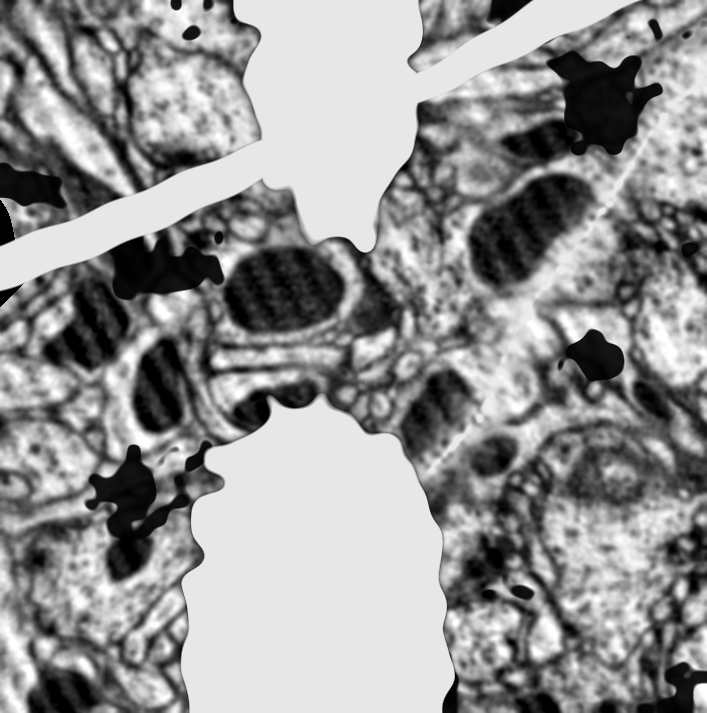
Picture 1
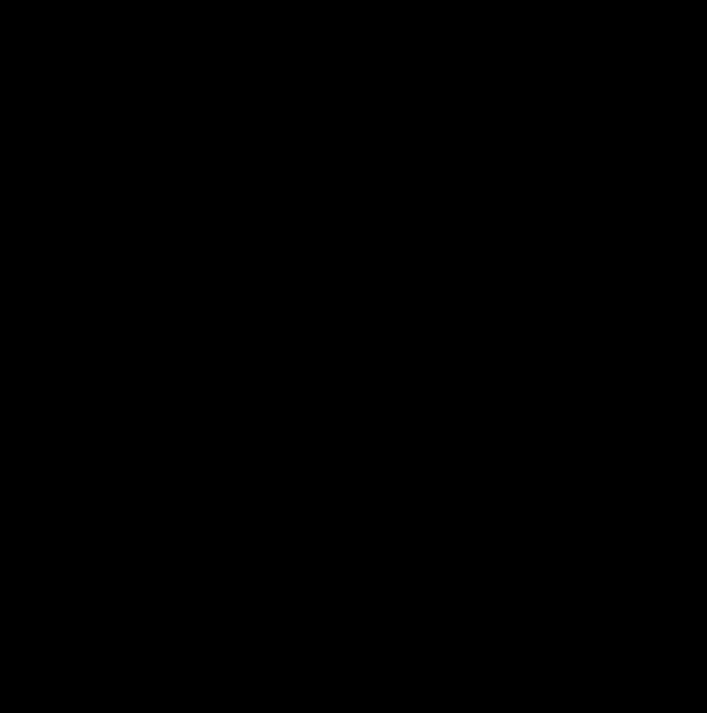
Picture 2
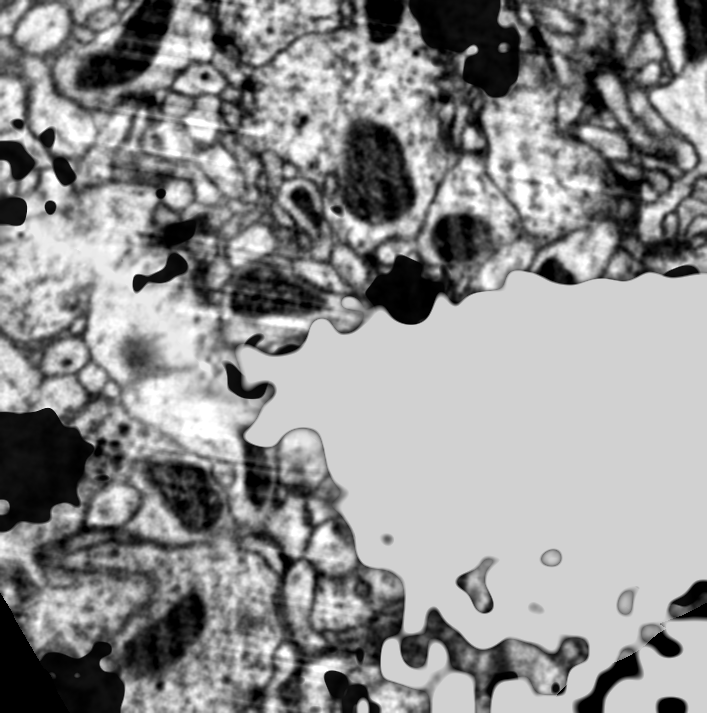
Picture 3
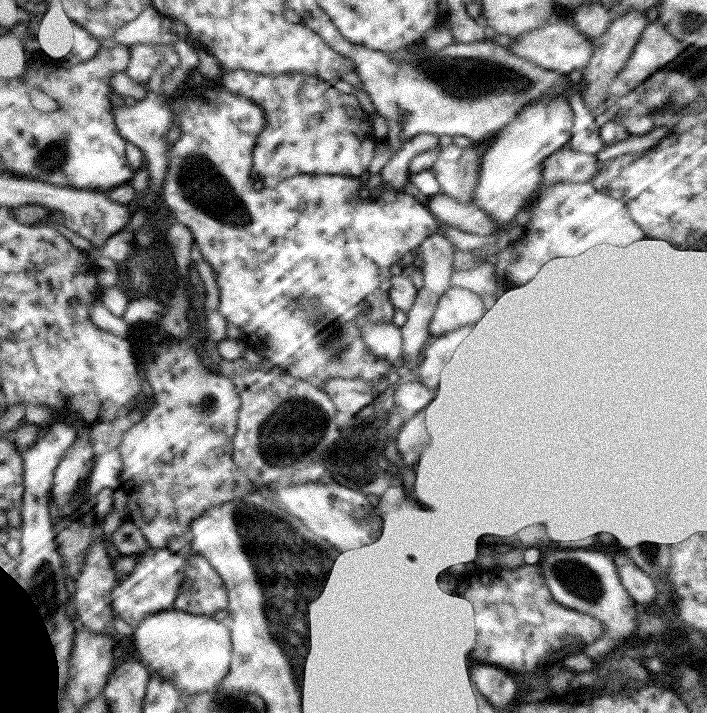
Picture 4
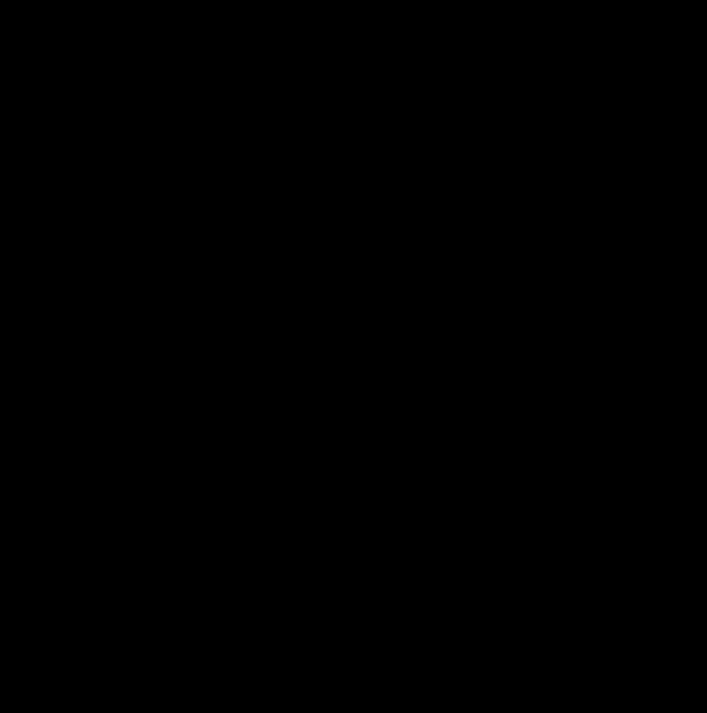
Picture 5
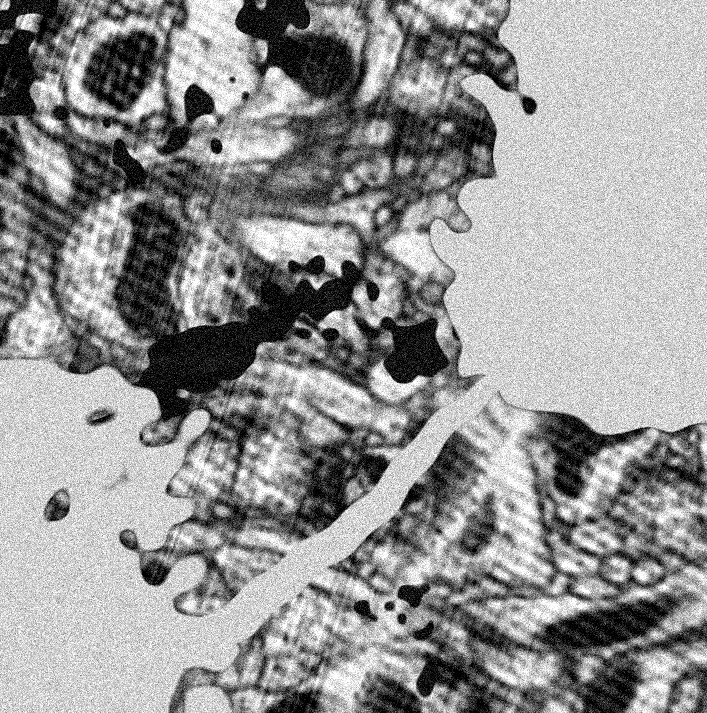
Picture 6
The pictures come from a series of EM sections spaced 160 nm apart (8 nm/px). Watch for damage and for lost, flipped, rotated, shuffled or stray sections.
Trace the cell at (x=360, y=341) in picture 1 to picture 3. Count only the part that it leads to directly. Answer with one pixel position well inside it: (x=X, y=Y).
(x=324, y=276)

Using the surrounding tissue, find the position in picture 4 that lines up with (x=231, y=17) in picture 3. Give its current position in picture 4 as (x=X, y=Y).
(x=351, y=113)

